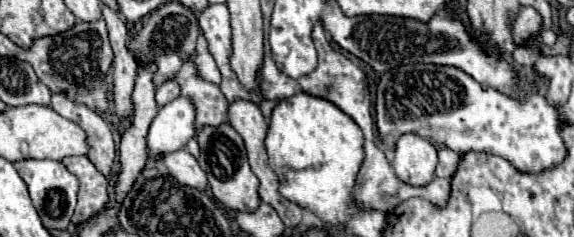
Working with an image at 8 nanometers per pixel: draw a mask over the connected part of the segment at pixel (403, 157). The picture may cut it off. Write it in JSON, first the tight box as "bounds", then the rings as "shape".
{"bounds":[392,134,438,186],"shape":[[[404,134],[398,140],[392,166],[402,182],[412,186],[426,186],[434,178],[436,164],[438,156],[430,140],[418,134]]]}

